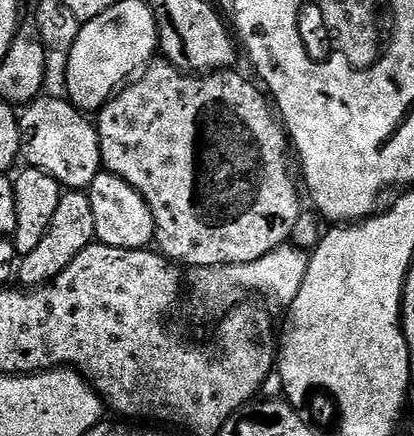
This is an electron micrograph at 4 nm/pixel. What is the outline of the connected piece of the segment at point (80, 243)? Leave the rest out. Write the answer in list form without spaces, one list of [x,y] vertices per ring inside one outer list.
[[[66,191],[51,218],[47,234],[43,234],[43,242],[39,242],[31,254],[20,257],[16,265],[16,279],[21,279],[20,283],[29,290],[50,284],[59,274],[63,274],[63,270],[67,270],[67,266],[71,266],[71,262],[75,262],[75,258],[79,258],[79,254],[83,254],[83,250],[87,250],[89,244],[94,243],[95,237],[95,213],[91,210],[88,191]]]

